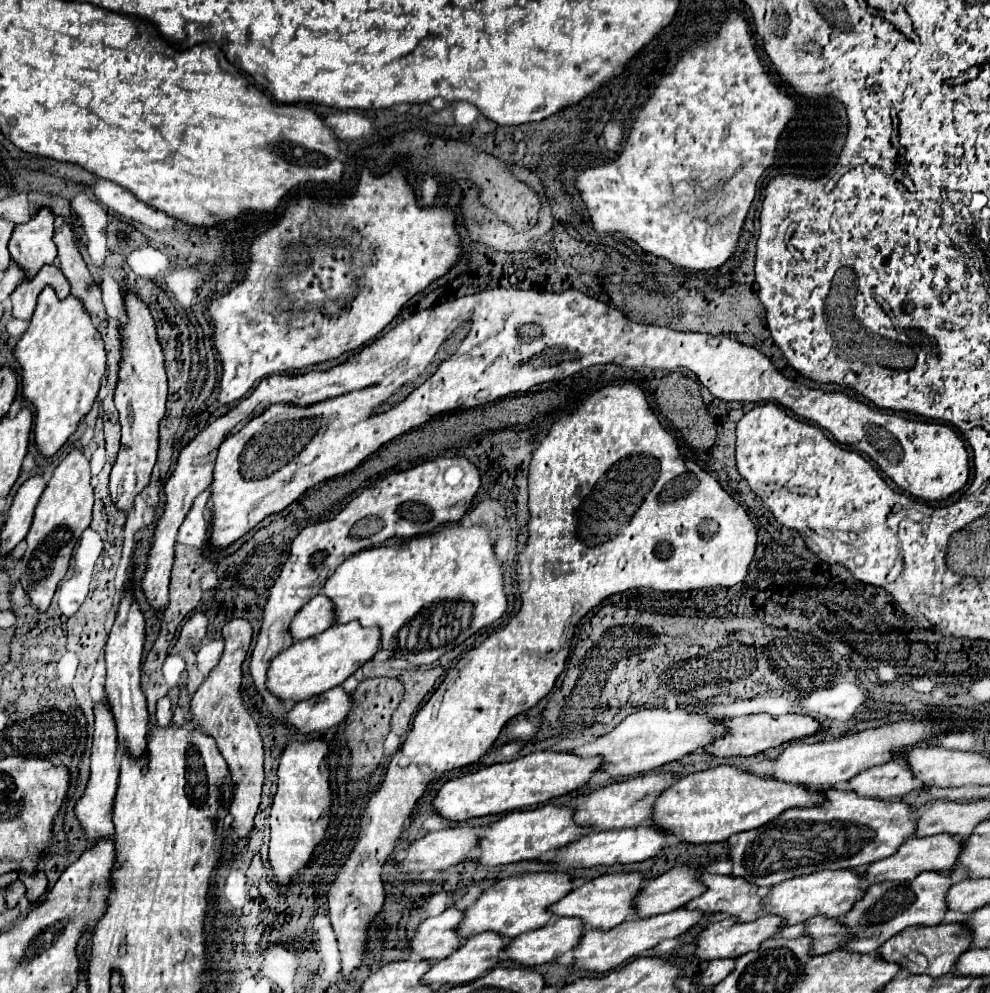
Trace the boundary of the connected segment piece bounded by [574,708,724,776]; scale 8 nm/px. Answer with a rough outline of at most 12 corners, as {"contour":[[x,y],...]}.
{"contour":[[684,708],[630,714],[574,748],[610,776],[652,772],[724,736]]}

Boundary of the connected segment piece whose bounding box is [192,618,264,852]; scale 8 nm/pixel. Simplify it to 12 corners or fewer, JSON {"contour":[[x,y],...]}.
{"contour":[[232,618],[224,654],[192,696],[234,778],[230,814],[246,844],[264,784],[258,724],[242,700],[252,624]]}

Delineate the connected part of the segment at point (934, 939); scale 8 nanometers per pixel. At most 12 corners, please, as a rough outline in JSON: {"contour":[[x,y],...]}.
{"contour":[[960,922],[912,926],[878,954],[912,974],[944,976],[972,946]]}

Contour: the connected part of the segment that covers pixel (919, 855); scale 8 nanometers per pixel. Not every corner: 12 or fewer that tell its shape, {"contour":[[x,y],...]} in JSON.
{"contour":[[958,836],[908,838],[872,862],[868,884],[908,882],[924,870],[948,872],[964,844]]}

